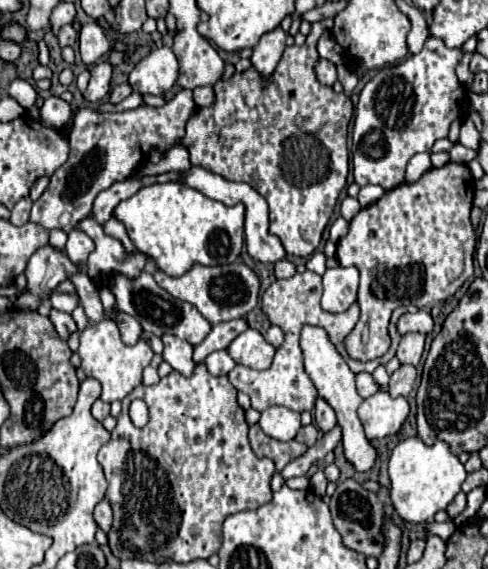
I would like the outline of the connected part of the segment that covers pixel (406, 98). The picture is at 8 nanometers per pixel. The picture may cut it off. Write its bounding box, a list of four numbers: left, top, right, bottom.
[352,37,466,189]

